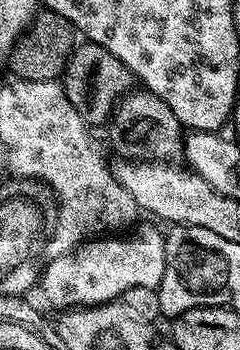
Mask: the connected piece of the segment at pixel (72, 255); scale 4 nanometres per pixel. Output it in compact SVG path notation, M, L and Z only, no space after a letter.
M140 228L130 231L128 234L118 235L116 238L86 240L84 244L78 244L72 252L67 252L64 256L52 257L48 261L50 264L46 268L44 265L39 276L39 292L41 288L46 302L54 304L57 310L94 308L97 304L108 304L124 297L125 292L135 286L160 288L165 277L165 267L169 264L165 249L165 236L157 228Z

